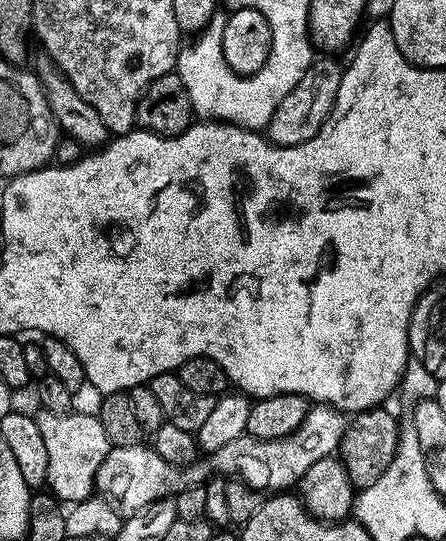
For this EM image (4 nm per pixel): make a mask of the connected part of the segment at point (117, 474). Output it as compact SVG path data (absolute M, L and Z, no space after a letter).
M312 405L308 408L306 421L302 421L302 425L286 437L255 439L245 433L209 454L208 463L197 461L185 468L162 461L155 449L143 442L125 447L113 446L96 474L96 491L111 500L124 517L138 513L158 499L176 497L179 491L187 492L196 484L203 484L213 473L221 477L235 477L255 491L284 493L299 484L300 478L314 462L337 454L348 425L345 412L327 405Z

